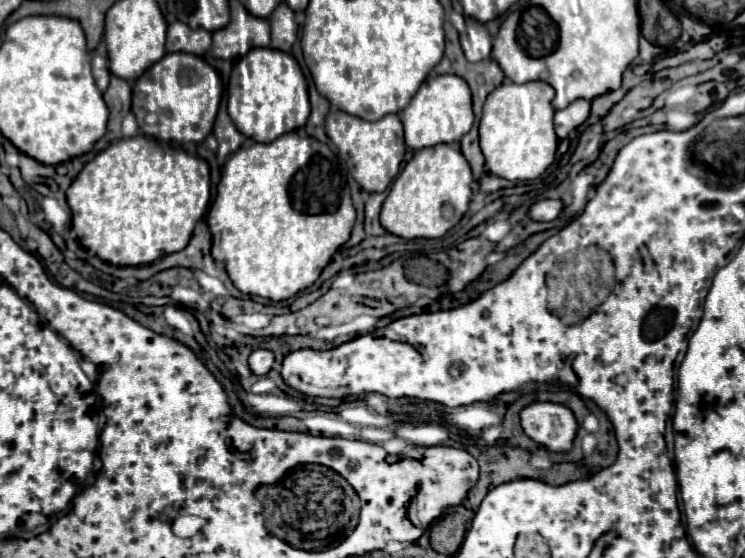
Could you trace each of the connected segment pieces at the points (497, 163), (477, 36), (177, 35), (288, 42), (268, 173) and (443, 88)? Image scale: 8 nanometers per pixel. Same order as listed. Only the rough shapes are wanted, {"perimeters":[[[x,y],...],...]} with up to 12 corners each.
{"perimeters":[[[503,82],[479,120],[485,166],[533,180],[557,150],[555,90]],[[471,22],[467,34],[475,60],[491,56],[491,38],[485,24]],[[185,22],[169,24],[166,52],[203,56],[211,32],[191,30]],[[281,2],[267,20],[271,48],[291,52],[297,40],[293,10]],[[289,132],[225,162],[207,224],[233,284],[311,286],[355,222],[347,168]],[[427,78],[399,112],[413,150],[471,130],[467,82]]]}

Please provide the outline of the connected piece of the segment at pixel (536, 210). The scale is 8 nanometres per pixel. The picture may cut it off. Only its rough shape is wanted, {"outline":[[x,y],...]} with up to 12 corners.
{"outline":[[559,200],[535,202],[527,214],[535,222],[555,220]]}

